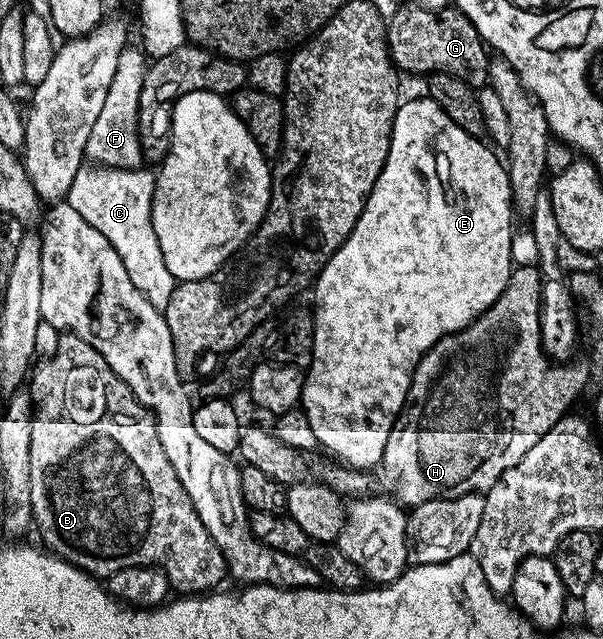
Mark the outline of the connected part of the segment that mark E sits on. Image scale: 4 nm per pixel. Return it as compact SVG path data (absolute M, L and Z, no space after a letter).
M421 95L413 101L405 100L396 110L396 117L392 121L388 158L366 199L366 207L354 231L350 231L342 247L338 247L336 254L325 263L324 269L314 282L316 309L314 308L312 330L312 364L306 369L302 408L310 419L310 427L314 427L317 442L321 446L325 445L330 452L337 453L340 456L337 458L349 467L367 470L368 465L379 466L383 462L386 439L408 397L412 376L426 351L430 351L430 347L446 335L466 328L480 314L485 313L496 302L498 295L502 295L510 279L514 268L511 257L511 241L514 234L512 188L505 162L501 158L499 161L495 155L497 156L481 138L466 135L466 131L462 131L462 127L458 127L458 123L454 123L454 119L450 119L450 115L446 115L446 111L442 111L442 107L438 107L438 103L434 103L431 97Z

